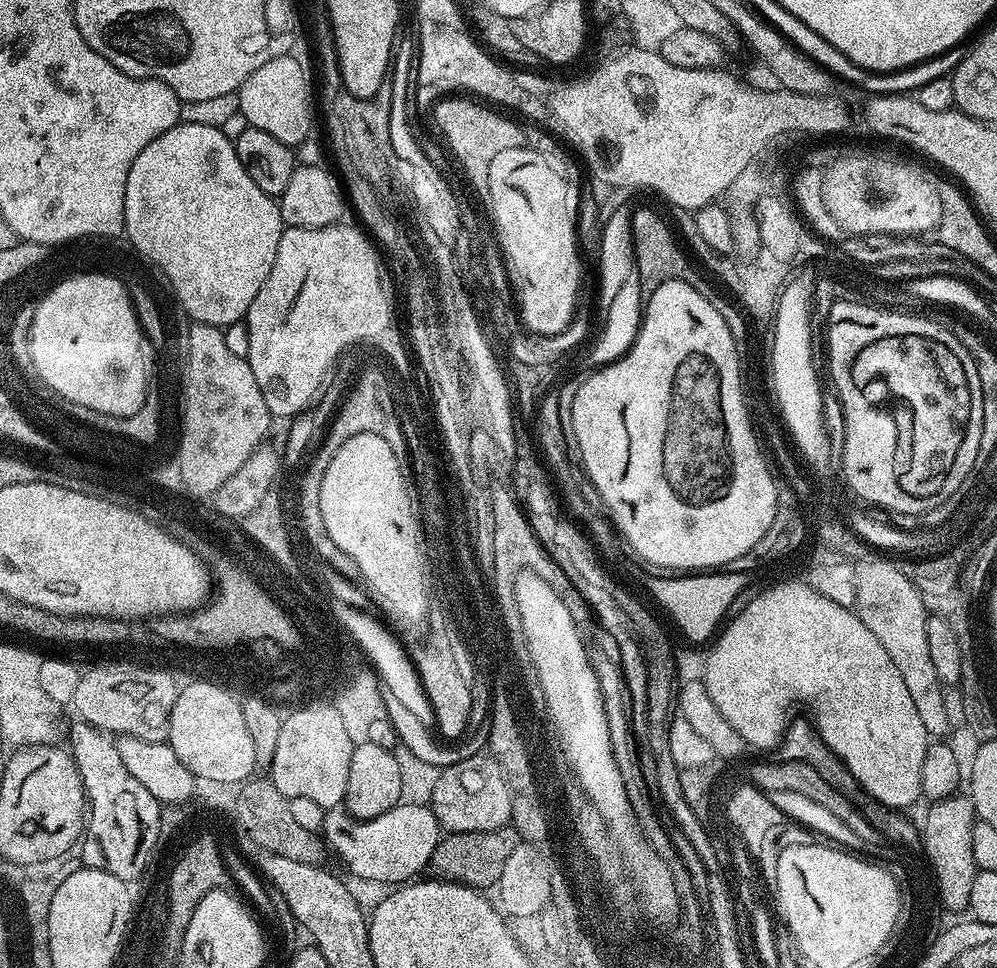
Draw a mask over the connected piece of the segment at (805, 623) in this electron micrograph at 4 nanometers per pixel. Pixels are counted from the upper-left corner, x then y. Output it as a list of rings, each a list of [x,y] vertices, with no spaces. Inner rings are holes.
[[[803,579],[784,580],[781,584],[772,584],[768,589],[760,590],[757,597],[744,610],[735,613],[723,625],[719,635],[711,641],[708,651],[712,654],[712,660],[707,660],[708,686],[712,686],[708,691],[709,696],[726,696],[726,704],[734,706],[734,714],[744,716],[744,732],[740,739],[745,745],[753,744],[756,748],[775,749],[780,743],[780,737],[784,735],[784,729],[790,723],[790,717],[793,715],[793,713],[791,714],[792,708],[805,708],[808,711],[807,719],[822,738],[822,742],[826,742],[826,746],[830,746],[830,750],[834,750],[837,758],[848,768],[849,774],[875,800],[881,800],[887,808],[905,810],[921,799],[920,774],[924,755],[930,743],[929,734],[926,726],[922,724],[922,719],[918,716],[913,699],[910,698],[910,690],[906,690],[906,682],[902,678],[898,666],[894,666],[890,654],[886,654],[884,644],[878,642],[874,634],[862,624],[852,610],[844,608],[843,605],[819,593],[816,588],[812,588]]]

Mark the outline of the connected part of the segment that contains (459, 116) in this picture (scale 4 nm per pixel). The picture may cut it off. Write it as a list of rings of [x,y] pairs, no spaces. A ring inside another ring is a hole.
[[[468,99],[470,100],[442,101],[436,108],[436,124],[440,127],[449,150],[456,155],[457,162],[464,167],[469,182],[480,191],[480,194],[484,194],[488,190],[490,162],[494,162],[497,154],[503,154],[506,150],[525,147],[526,140],[524,140],[523,130],[511,120],[511,115],[487,103]]]

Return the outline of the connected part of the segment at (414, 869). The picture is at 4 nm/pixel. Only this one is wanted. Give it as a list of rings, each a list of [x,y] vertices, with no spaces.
[[[401,803],[390,809],[376,820],[363,825],[364,832],[351,836],[340,829],[339,811],[327,813],[328,821],[324,824],[323,835],[328,835],[327,843],[340,854],[341,858],[366,880],[381,880],[384,884],[400,886],[411,881],[423,868],[427,869],[432,863],[432,855],[442,839],[442,829],[433,815],[431,807],[420,804]]]

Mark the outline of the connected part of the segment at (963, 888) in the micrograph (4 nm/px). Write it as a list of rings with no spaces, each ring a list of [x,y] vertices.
[[[957,794],[949,799],[939,801],[927,809],[928,821],[922,831],[922,852],[928,855],[928,860],[932,863],[932,872],[936,875],[936,888],[938,900],[948,900],[948,907],[944,912],[950,914],[952,909],[959,908],[962,914],[968,912],[966,900],[970,902],[970,885],[974,882],[978,871],[973,858],[973,850],[970,846],[970,834],[974,823],[974,809],[971,799],[967,795]]]

